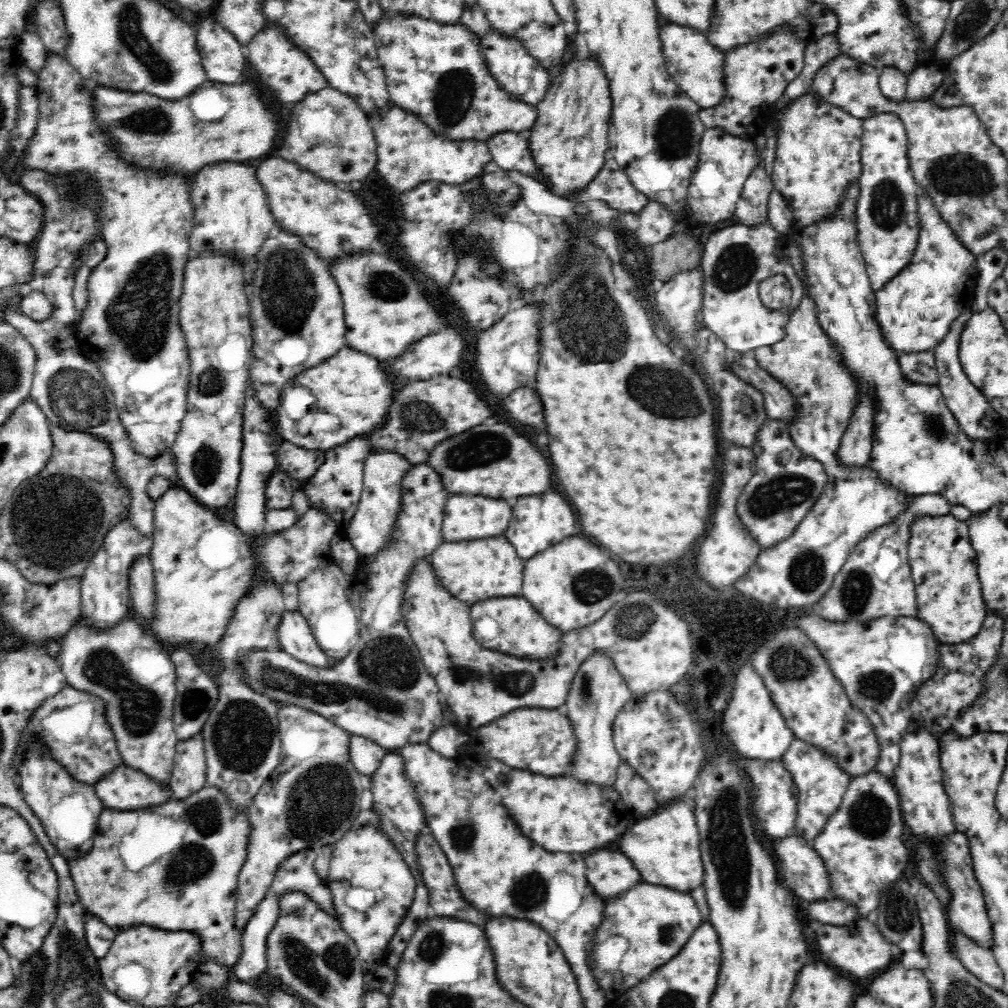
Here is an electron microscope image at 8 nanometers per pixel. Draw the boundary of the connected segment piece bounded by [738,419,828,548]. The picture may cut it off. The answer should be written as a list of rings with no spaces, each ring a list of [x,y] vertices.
[[[769,419],[760,428],[758,442],[752,447],[757,471],[738,500],[738,514],[742,516],[742,522],[763,548],[776,546],[796,532],[800,522],[823,494],[828,480],[824,465],[800,452],[792,440],[789,427],[786,423]]]

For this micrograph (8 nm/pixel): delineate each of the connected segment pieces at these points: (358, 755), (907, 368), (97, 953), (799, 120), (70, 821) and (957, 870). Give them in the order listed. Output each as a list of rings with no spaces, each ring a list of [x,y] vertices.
[[[352,733],[352,738],[350,738],[350,757],[352,757],[354,767],[363,775],[374,774],[388,751],[373,740]]]
[[[934,348],[926,352],[900,352],[898,365],[904,382],[912,385],[938,385],[939,373],[937,372]]]
[[[92,911],[84,912],[84,934],[88,950],[92,956],[102,958],[113,943],[114,937],[118,929],[104,922],[98,915]]]
[[[813,92],[800,96],[780,114],[776,132],[777,154],[770,172],[773,190],[783,198],[791,210],[792,229],[806,229],[806,226],[822,224],[838,216],[838,210],[846,202],[850,184],[857,182],[862,174],[862,119],[852,116],[838,105],[820,99]]]
[[[34,733],[29,738],[21,756],[21,763],[17,766],[17,776],[26,803],[30,805],[34,814],[40,819],[54,847],[58,848],[58,851],[68,860],[88,854],[90,848],[92,848],[94,834],[96,834],[98,815],[106,809],[106,802],[98,797],[95,785],[76,780],[56,757],[52,757],[50,748],[46,747],[46,741],[44,741],[42,733]]]
[[[962,832],[951,835],[939,850],[943,852],[946,885],[953,892],[953,904],[947,917],[949,924],[953,930],[961,932],[980,948],[991,949],[994,944],[994,929],[992,929],[992,921],[988,915],[984,891],[976,879],[968,836]]]

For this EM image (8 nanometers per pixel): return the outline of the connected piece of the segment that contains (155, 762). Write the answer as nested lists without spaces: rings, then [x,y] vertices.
[[[80,614],[80,618],[71,624],[66,634],[59,640],[57,656],[62,672],[70,685],[96,693],[106,701],[106,717],[114,731],[124,764],[144,773],[150,772],[150,776],[156,776],[154,779],[169,784],[175,748],[179,741],[173,723],[174,702],[177,696],[176,665],[168,656],[164,644],[158,642],[152,634],[146,634],[136,616],[129,615],[111,627],[102,629],[88,623],[88,619]]]

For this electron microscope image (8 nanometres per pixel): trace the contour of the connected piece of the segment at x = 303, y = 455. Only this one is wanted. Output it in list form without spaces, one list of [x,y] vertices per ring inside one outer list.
[[[284,441],[277,450],[278,469],[284,470],[291,479],[296,478],[298,481],[310,478],[323,462],[324,450],[306,450],[288,441]]]

